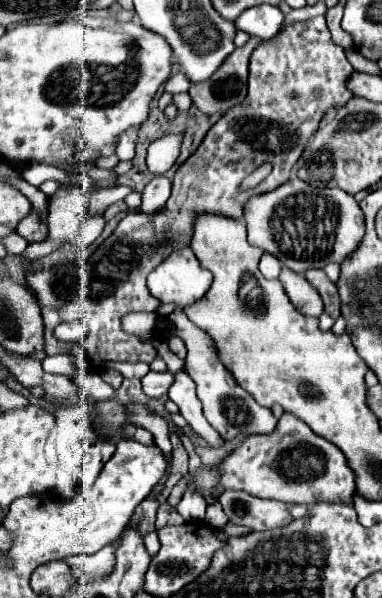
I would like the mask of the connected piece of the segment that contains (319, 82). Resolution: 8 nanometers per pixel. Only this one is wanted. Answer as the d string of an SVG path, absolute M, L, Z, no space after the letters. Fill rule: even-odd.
M325 16L285 26L279 36L263 42L251 56L249 92L245 100L227 110L209 130L197 152L177 168L171 198L159 214L127 214L87 264L57 266L27 276L45 322L45 352L59 354L59 340L53 336L55 326L61 324L59 310L77 300L77 320L89 328L83 344L87 346L87 360L93 358L93 366L105 366L107 362L151 364L155 348L121 330L121 318L127 312L153 312L159 306L157 298L153 298L145 286L147 274L177 246L191 240L195 214L213 212L241 218L243 204L253 194L269 192L287 182L291 168L301 158L313 132L317 132L325 112L353 98L345 88L351 72L353 66L345 50L331 40ZM263 162L273 166L271 176L251 190L241 190L243 178Z

